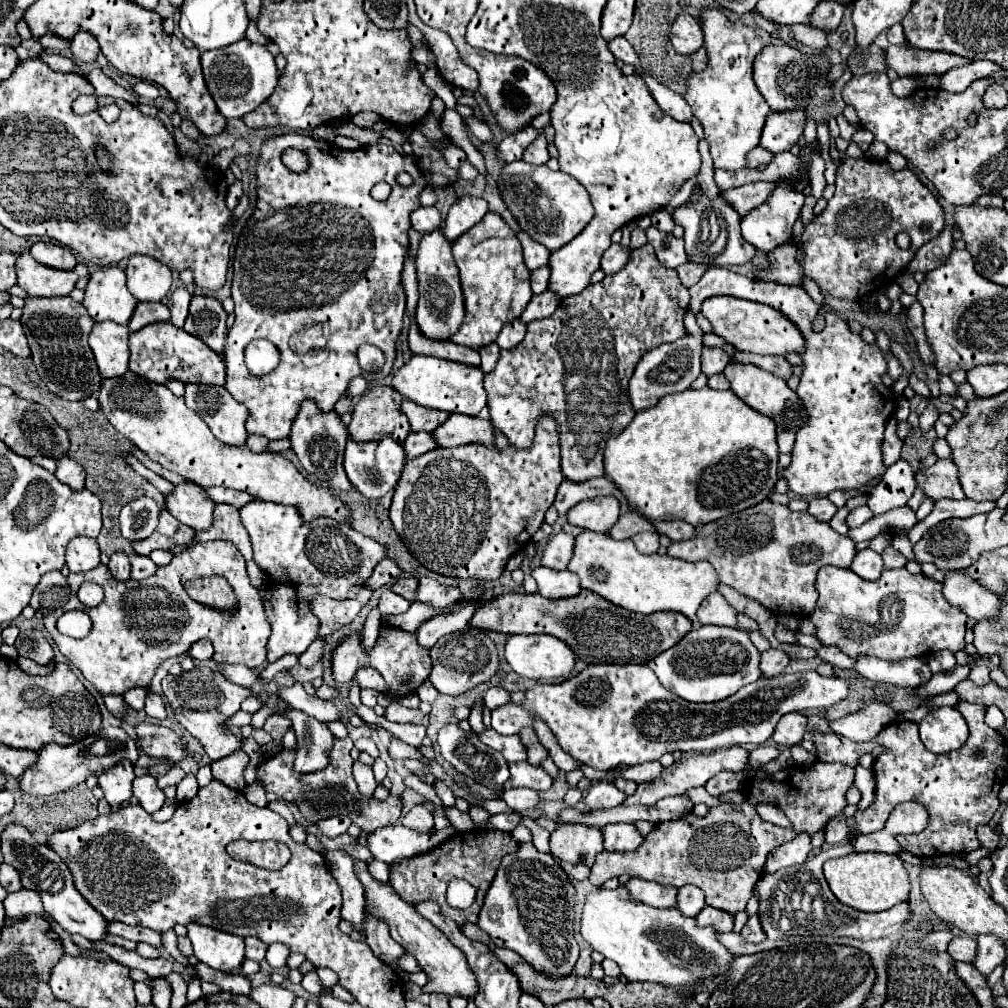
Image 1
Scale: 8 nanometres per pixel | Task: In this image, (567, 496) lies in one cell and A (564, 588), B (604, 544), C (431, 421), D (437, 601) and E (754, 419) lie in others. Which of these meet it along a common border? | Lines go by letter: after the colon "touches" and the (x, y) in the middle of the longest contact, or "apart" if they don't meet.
A: apart
B: apart
C: apart
D: apart
E: touches (619, 489)

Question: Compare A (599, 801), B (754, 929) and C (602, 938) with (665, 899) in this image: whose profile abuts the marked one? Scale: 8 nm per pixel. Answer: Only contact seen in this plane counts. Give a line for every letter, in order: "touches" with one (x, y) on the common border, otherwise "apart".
A: apart
B: apart
C: touches (645, 902)

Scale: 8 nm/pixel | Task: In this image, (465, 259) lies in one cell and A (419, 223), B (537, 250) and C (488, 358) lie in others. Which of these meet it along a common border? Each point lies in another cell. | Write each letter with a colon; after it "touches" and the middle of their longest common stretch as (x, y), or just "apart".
A: apart
B: touches (522, 253)
C: touches (486, 345)

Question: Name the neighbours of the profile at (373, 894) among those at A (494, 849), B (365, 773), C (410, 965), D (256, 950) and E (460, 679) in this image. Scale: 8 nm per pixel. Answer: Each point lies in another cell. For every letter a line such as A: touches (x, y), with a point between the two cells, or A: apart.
A: touches (399, 896)
B: apart
C: touches (416, 960)
D: apart
E: apart

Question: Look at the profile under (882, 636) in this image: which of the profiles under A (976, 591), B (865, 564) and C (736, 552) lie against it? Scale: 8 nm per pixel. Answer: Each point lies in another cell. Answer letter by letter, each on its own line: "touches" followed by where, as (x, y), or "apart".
A: touches (952, 603)
B: touches (864, 577)
C: touches (815, 580)

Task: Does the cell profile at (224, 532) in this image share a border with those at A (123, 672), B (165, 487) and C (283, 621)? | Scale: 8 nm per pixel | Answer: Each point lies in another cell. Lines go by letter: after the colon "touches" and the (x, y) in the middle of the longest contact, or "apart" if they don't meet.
A: touches (227, 541)
B: apart
C: touches (246, 532)

